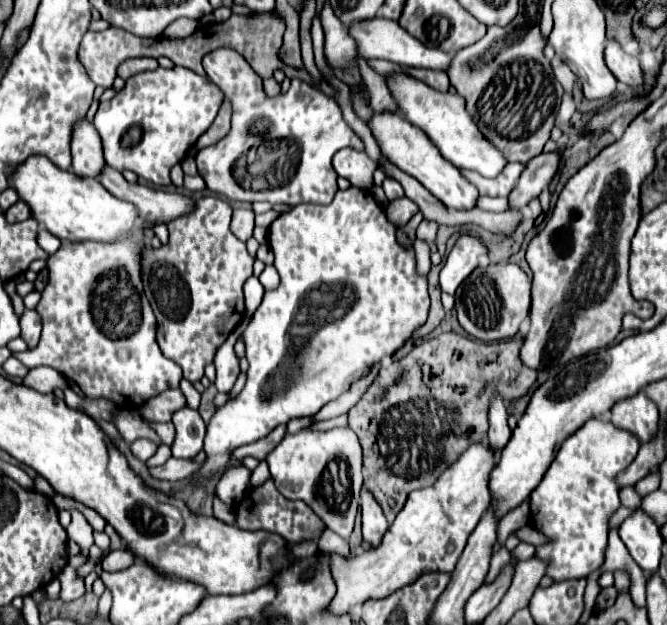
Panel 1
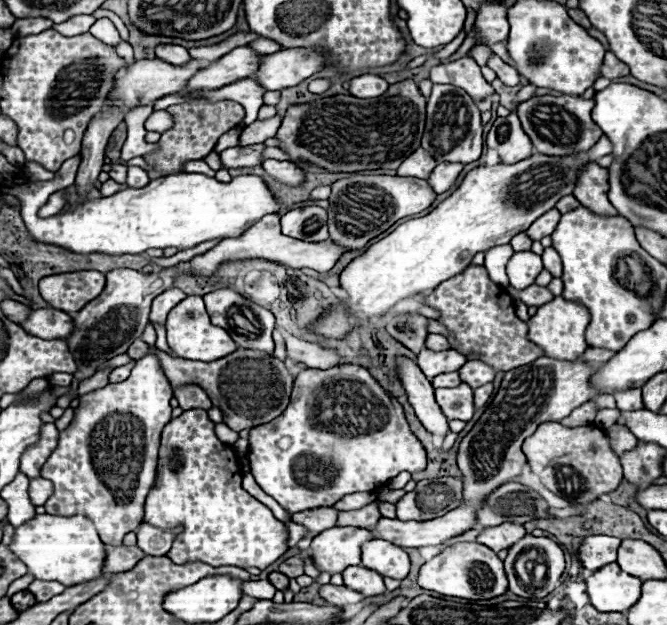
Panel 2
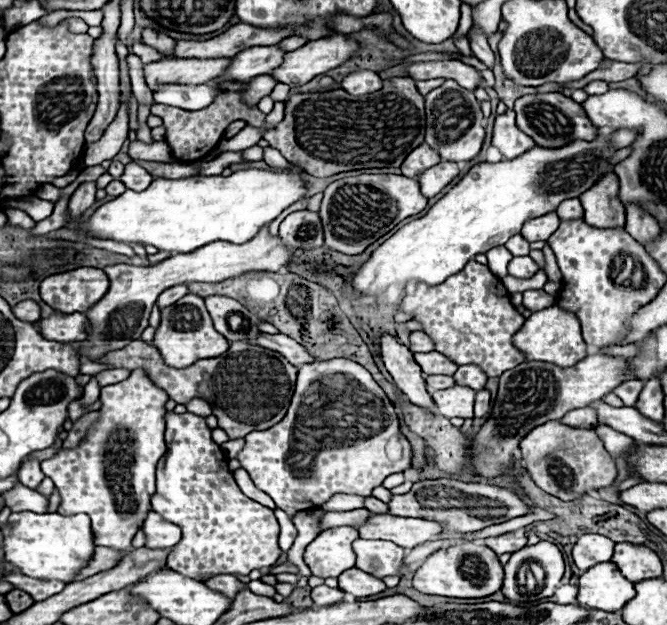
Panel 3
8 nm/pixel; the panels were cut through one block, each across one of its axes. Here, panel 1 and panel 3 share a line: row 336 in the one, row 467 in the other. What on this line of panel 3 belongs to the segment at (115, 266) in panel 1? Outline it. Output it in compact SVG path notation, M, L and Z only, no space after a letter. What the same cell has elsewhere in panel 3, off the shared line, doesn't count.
M134 370L124 382L104 386L100 400L102 416L84 442L78 448L62 450L40 466L60 490L62 502L58 514L88 514L96 546L128 550L132 548L134 534L152 510L150 498L156 492L154 470L166 454L164 404L168 402L168 394L152 386L142 370Z

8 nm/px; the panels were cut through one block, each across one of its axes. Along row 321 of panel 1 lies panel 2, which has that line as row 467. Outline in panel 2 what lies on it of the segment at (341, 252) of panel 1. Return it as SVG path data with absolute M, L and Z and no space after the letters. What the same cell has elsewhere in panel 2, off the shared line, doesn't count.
M340 364L330 370L308 368L296 376L292 398L284 414L250 430L248 462L250 472L260 488L290 514L296 514L312 508L334 506L334 502L338 502L344 494L372 492L400 472L422 472L426 468L426 450L410 432L404 408L398 404L398 400L386 392L364 366Z

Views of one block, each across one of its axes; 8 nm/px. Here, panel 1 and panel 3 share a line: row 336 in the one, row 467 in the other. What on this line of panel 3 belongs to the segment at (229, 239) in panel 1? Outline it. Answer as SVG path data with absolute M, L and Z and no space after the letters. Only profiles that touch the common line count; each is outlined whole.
M166 412L164 420L168 454L156 468L152 510L182 528L182 540L168 556L166 566L192 580L218 574L246 576L252 570L274 566L282 554L278 548L280 528L274 512L240 492L232 472L228 472L228 458L212 442L204 418L190 412Z

